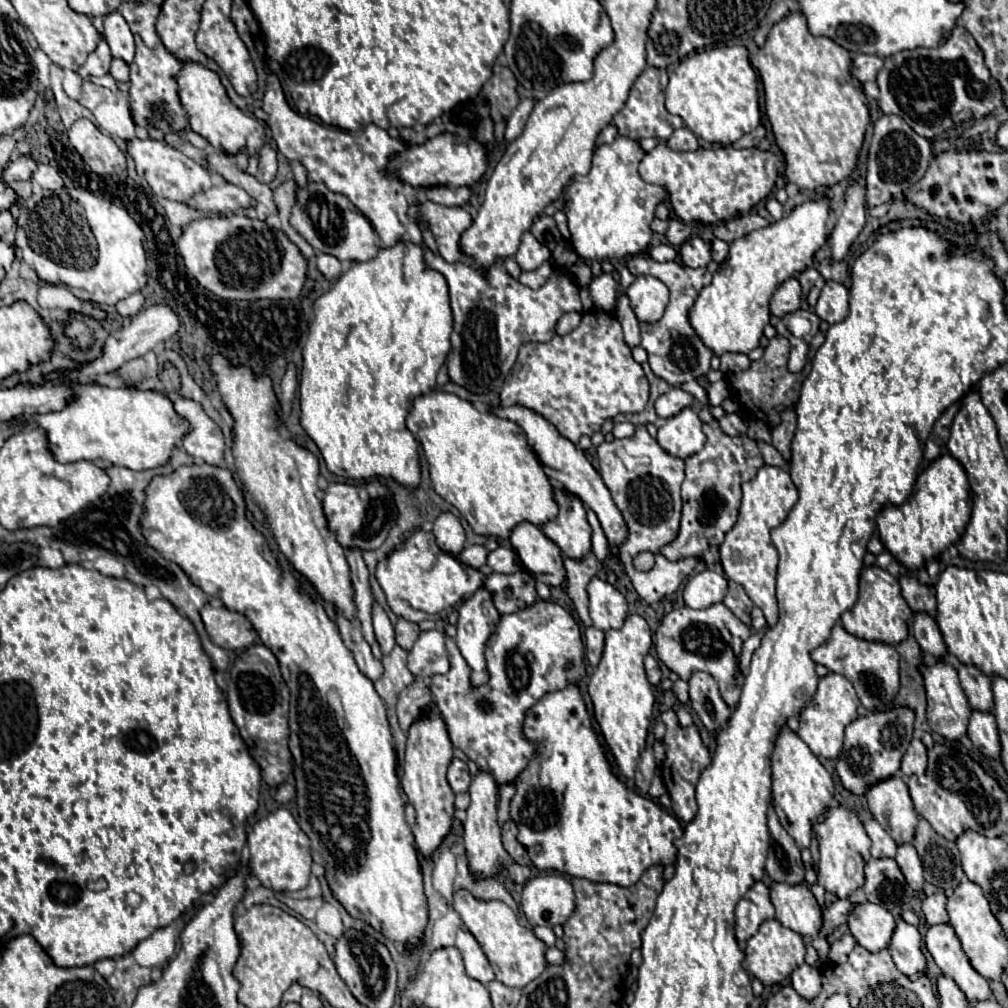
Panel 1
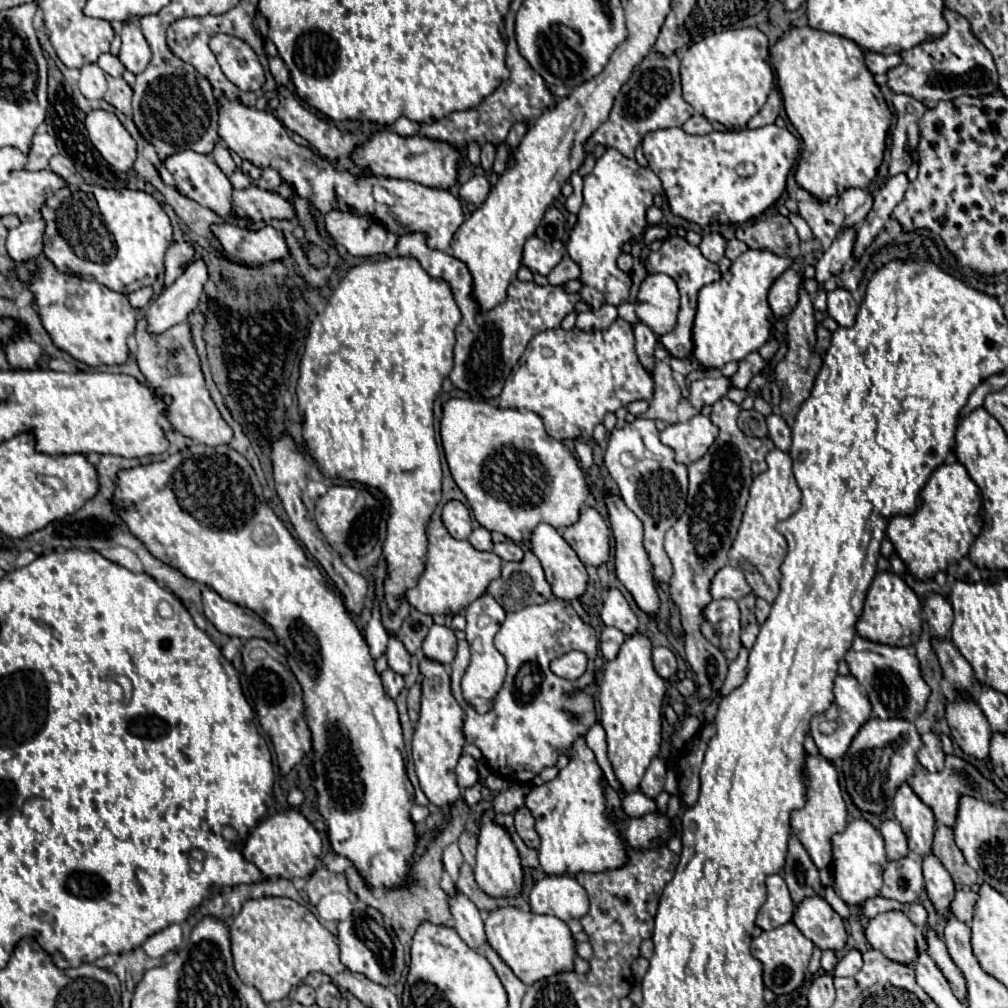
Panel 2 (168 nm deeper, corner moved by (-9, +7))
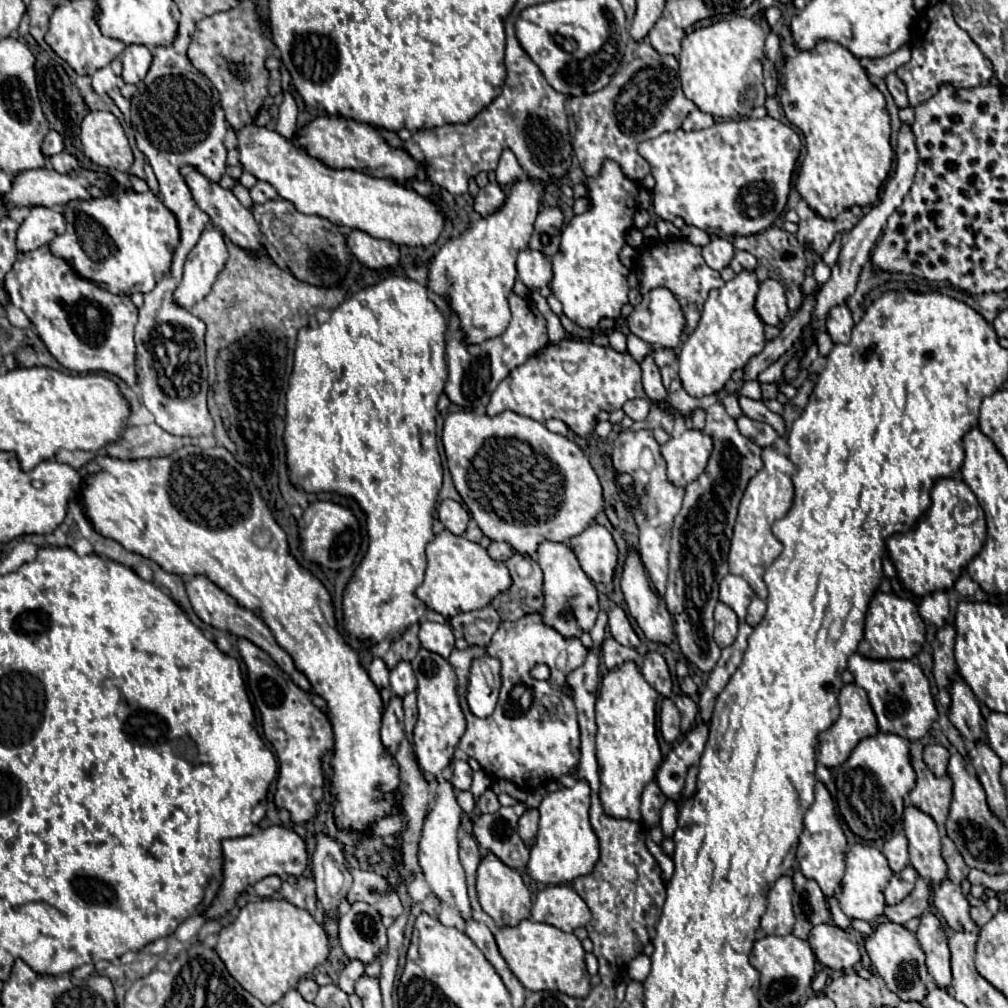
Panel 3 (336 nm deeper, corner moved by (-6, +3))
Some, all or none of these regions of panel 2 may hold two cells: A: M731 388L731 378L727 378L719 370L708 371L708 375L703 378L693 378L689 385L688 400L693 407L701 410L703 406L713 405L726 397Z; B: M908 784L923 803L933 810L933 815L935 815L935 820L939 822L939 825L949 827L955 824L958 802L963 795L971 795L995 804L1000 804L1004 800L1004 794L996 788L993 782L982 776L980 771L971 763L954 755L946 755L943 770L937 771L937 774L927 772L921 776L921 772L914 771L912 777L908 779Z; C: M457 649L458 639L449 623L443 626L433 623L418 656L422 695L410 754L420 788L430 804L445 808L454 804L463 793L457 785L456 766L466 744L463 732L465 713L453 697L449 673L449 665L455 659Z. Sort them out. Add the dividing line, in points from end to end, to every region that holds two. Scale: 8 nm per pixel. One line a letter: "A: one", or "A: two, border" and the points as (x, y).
A: one
B: one
C: two, border (421, 654), (436, 661), (441, 661), (448, 666)

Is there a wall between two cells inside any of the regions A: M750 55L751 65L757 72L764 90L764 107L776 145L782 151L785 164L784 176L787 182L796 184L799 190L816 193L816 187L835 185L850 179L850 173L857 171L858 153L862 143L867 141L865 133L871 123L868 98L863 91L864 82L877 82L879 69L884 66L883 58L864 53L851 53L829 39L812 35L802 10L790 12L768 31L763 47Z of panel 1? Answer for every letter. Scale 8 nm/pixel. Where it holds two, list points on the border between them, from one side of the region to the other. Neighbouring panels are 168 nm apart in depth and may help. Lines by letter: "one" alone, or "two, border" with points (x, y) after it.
A: two, border (852, 53), (850, 55), (852, 63), (850, 72), (862, 84)

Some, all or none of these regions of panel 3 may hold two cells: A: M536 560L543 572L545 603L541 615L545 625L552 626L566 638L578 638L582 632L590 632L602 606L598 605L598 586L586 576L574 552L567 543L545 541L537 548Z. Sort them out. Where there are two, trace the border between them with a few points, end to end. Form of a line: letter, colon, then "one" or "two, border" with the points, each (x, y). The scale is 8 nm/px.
A: one

